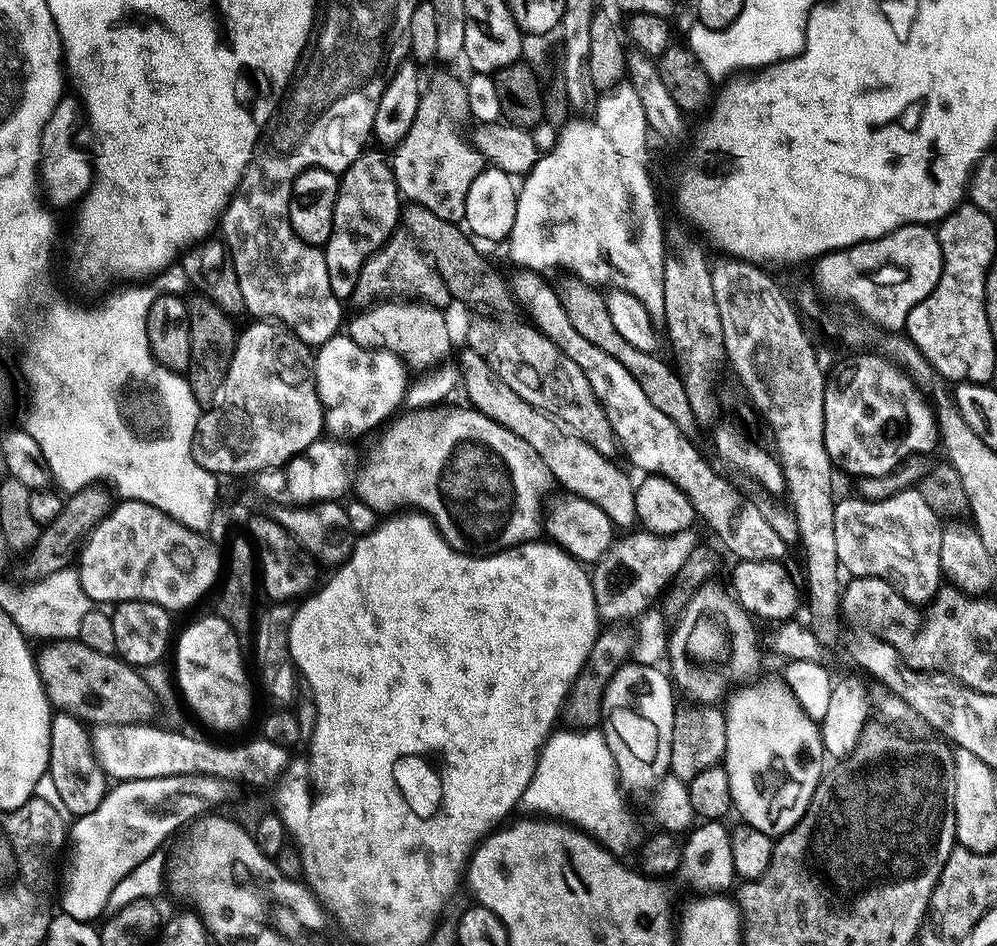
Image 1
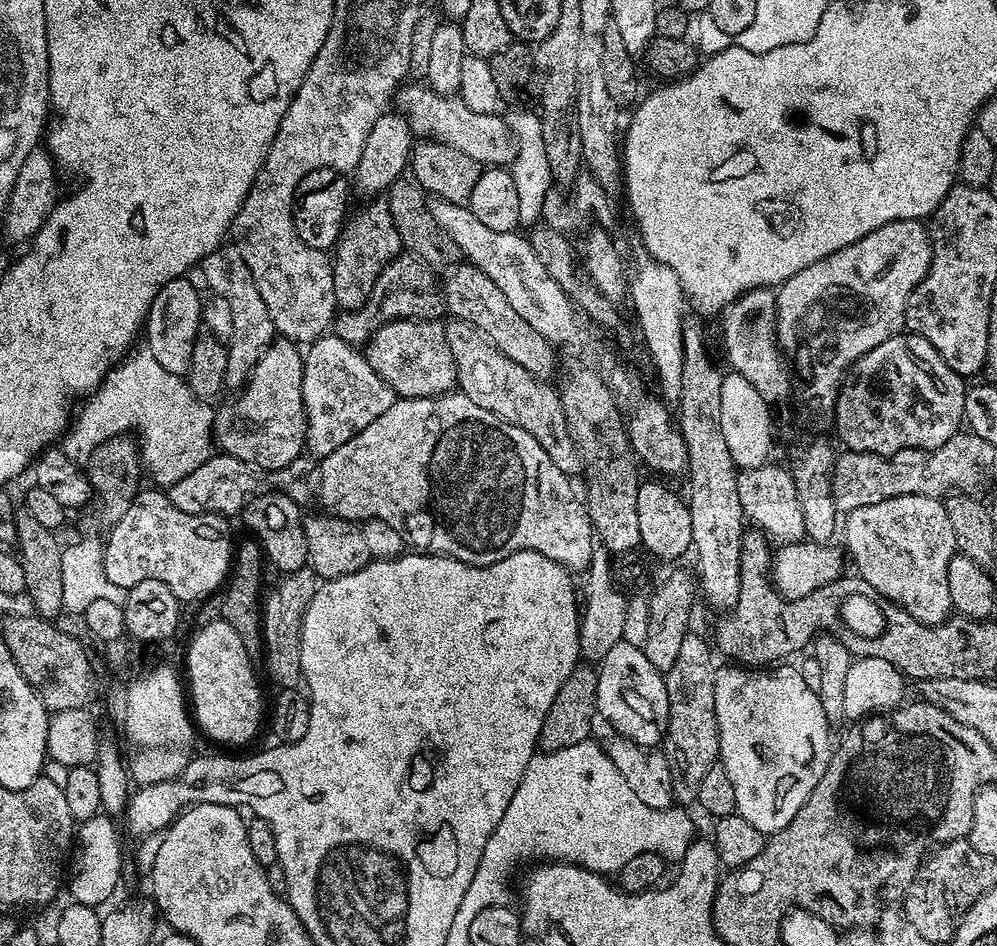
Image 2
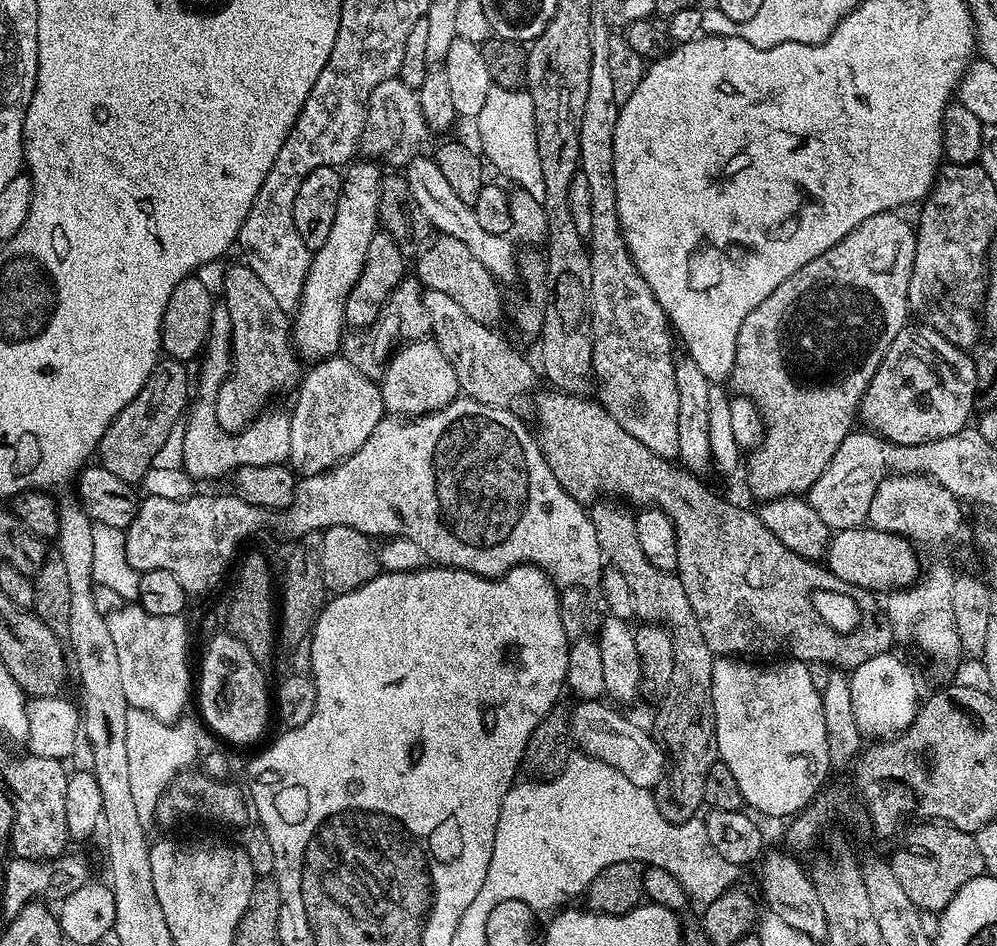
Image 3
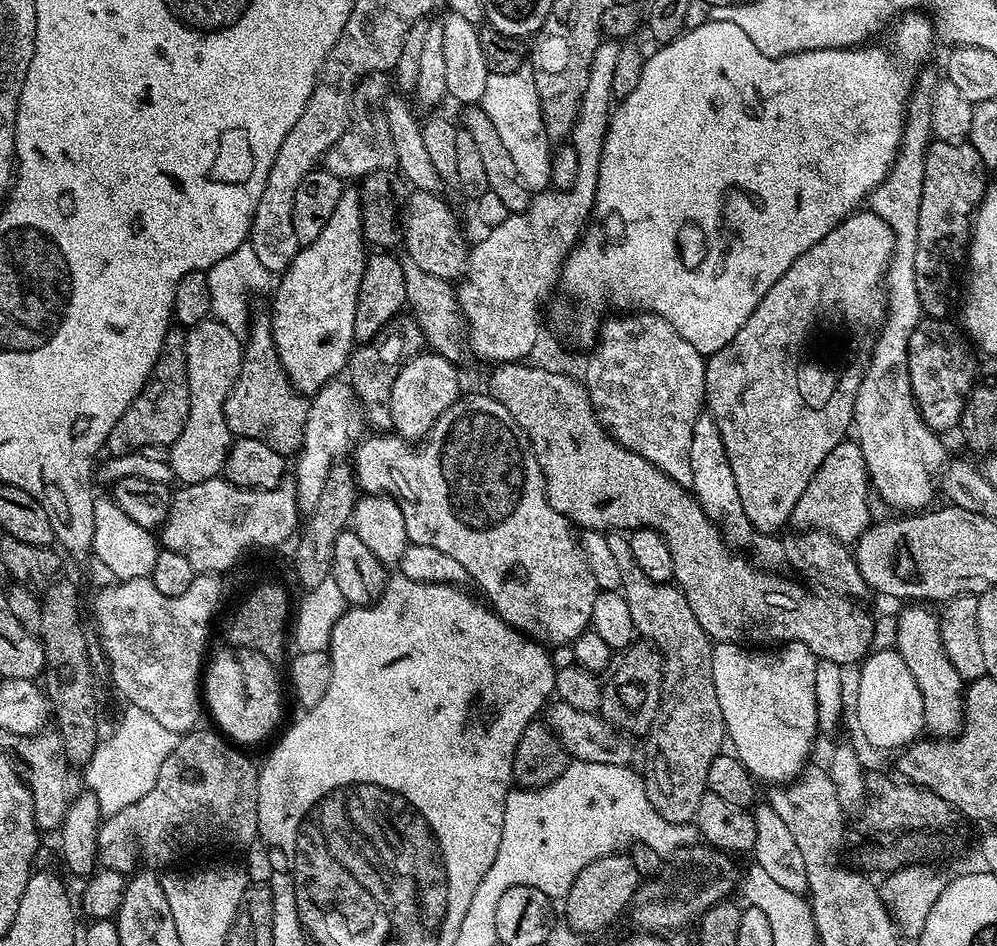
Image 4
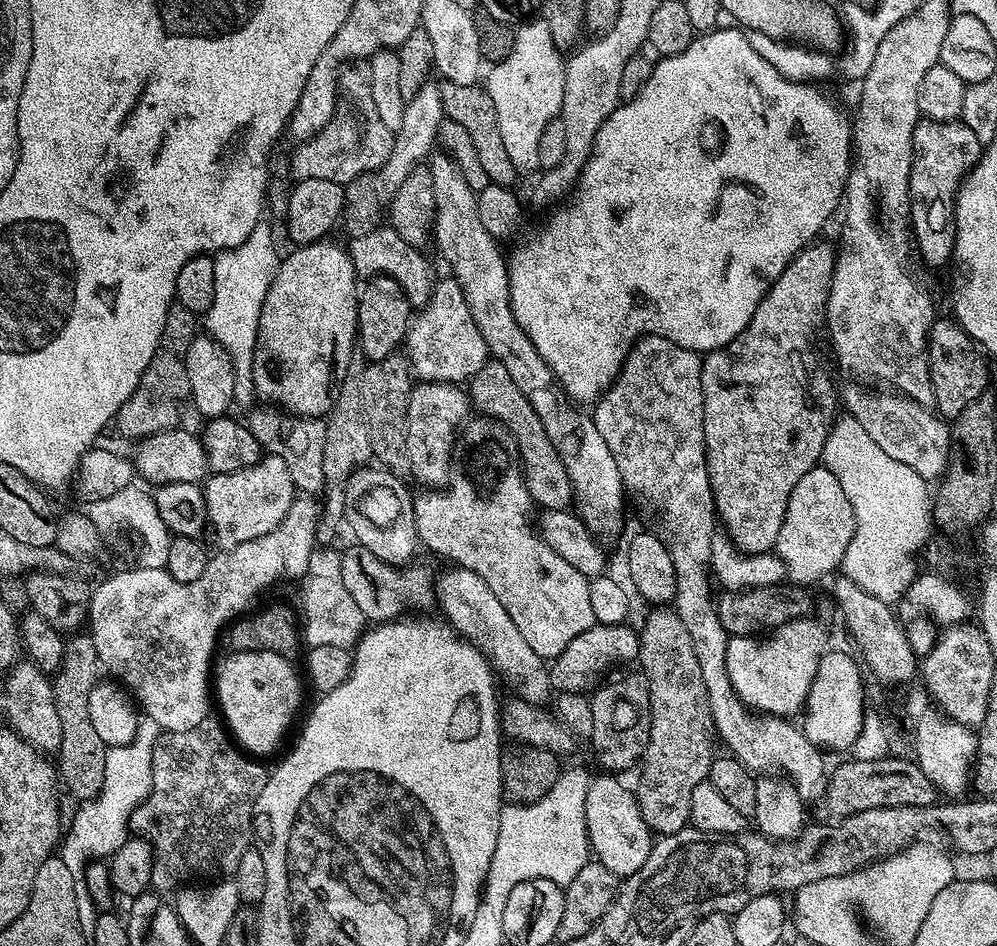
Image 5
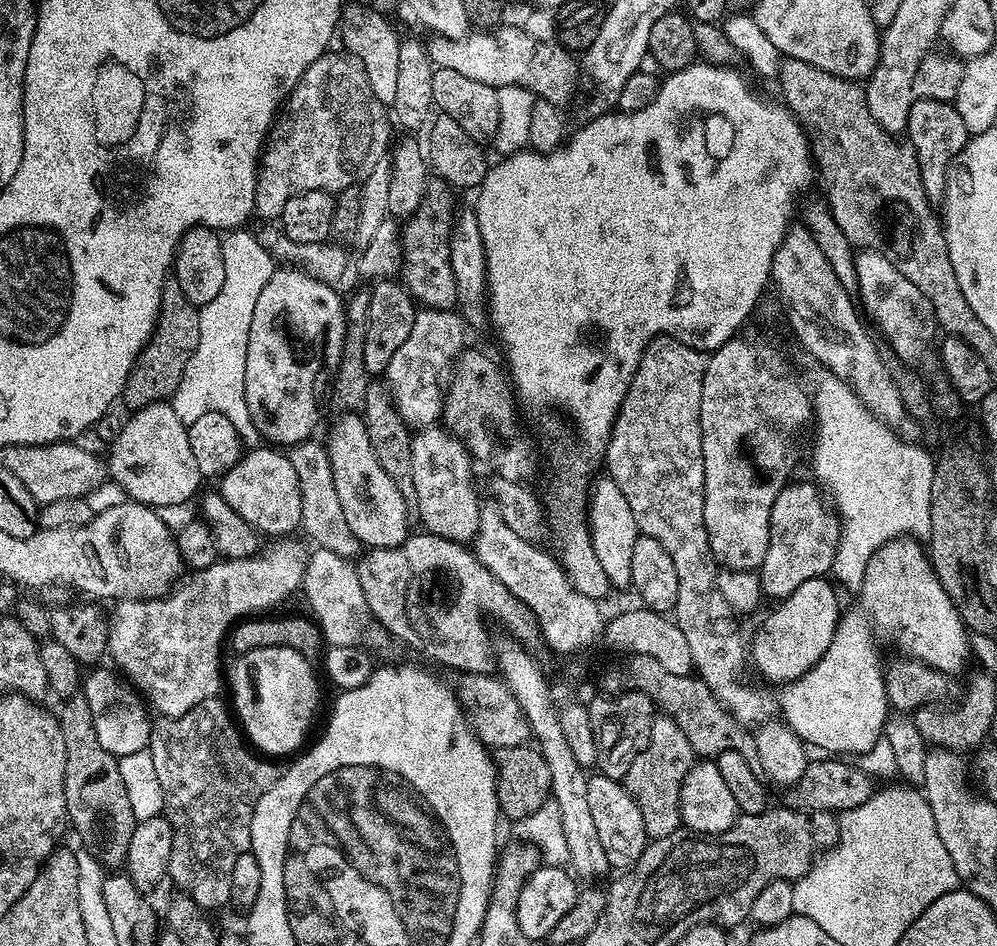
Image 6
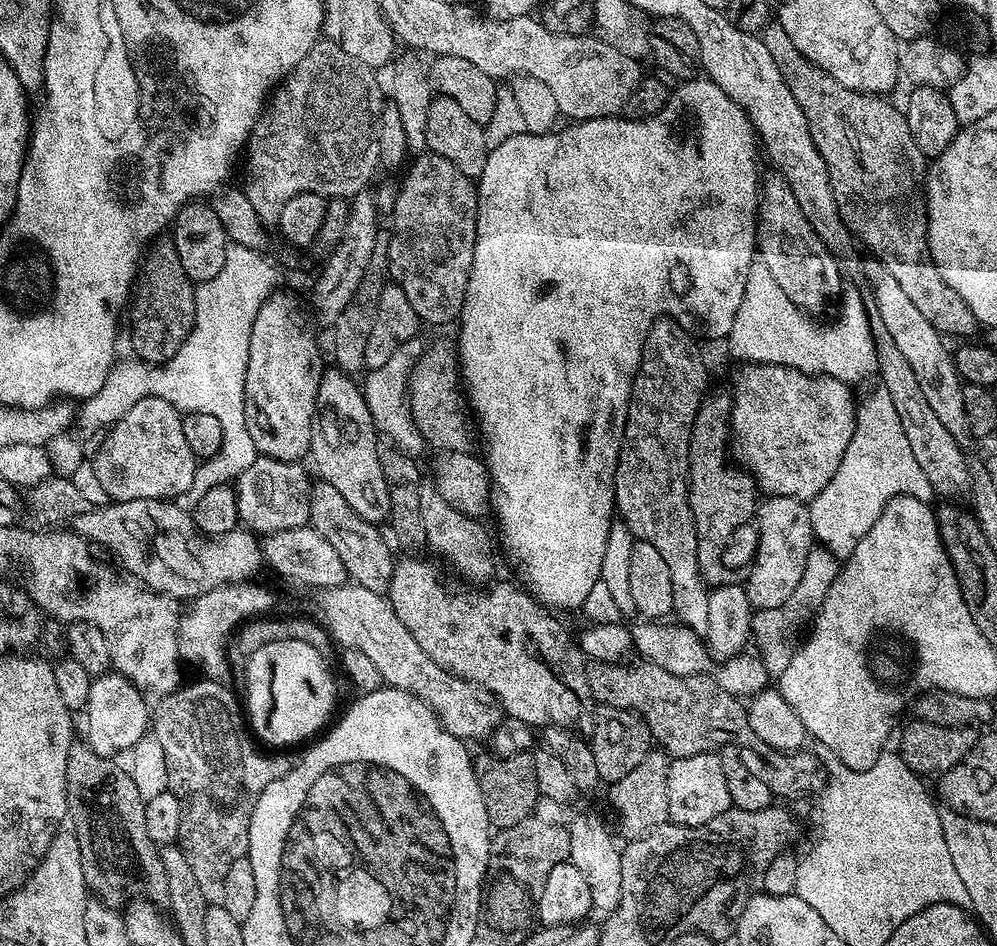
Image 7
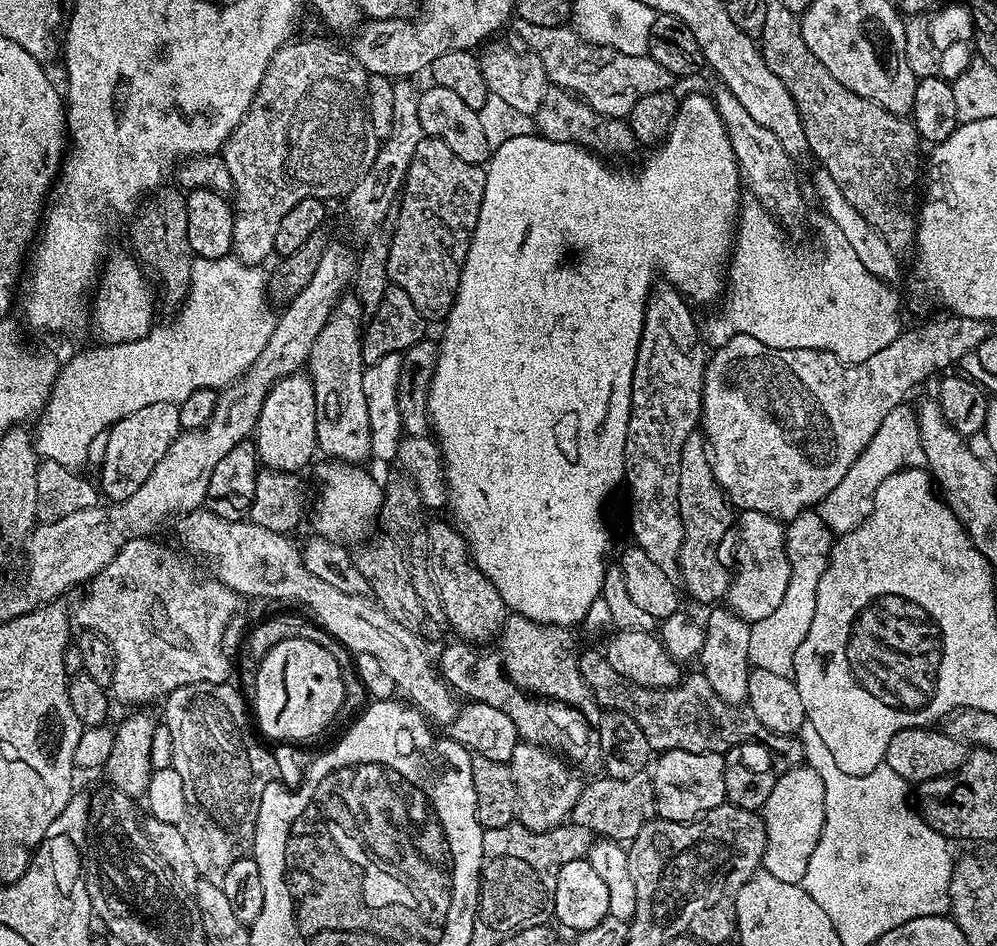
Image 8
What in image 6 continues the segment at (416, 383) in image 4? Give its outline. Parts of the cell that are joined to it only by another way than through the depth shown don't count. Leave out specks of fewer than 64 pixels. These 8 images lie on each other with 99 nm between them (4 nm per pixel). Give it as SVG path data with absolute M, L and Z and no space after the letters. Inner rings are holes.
M443 426L419 429L412 436L410 450L414 478L414 512L420 515L423 531L432 532L456 544L467 545L479 532L482 502L476 498L472 485L474 461L464 444Z

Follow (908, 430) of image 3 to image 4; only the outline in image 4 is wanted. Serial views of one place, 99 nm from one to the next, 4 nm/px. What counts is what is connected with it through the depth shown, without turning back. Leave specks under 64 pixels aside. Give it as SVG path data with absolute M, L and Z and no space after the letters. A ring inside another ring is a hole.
M925 319L916 327L914 334L910 334L908 343L912 397L916 400L920 417L937 434L945 434L951 428L953 431L959 425L962 410L972 392L973 384L978 379L978 360L972 357L973 349L969 341L957 325L956 329L948 323L947 319Z

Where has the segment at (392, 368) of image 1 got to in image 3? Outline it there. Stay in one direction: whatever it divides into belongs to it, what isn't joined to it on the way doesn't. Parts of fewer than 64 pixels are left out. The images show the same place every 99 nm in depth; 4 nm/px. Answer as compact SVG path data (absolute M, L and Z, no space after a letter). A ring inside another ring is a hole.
M343 355L329 356L311 365L312 368L303 373L298 385L300 393L296 396L296 405L290 408L290 454L288 460L291 467L301 477L313 476L319 472L326 472L341 464L350 454L354 454L374 434L374 426L385 419L384 399L380 393L379 383L366 374L358 374L350 362L346 362Z

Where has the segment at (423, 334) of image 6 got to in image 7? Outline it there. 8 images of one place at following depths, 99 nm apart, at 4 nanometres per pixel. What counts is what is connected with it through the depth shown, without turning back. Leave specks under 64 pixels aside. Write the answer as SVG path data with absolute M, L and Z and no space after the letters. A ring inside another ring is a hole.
M417 338L406 342L386 366L378 366L367 373L368 381L363 381L362 391L368 397L368 403L372 410L372 421L377 433L388 439L391 447L409 454L416 454L419 448L425 447L422 434L418 426L414 426L412 412L408 409L408 376L412 373L412 367L416 365L416 359L422 355L426 344L423 339Z

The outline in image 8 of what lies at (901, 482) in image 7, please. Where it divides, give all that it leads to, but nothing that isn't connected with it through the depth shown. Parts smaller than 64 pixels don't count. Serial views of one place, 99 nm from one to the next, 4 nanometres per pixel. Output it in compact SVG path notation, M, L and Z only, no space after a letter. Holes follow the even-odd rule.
M901 406L886 414L882 426L867 447L860 452L859 458L842 478L842 482L827 495L824 501L820 502L818 506L820 517L826 521L828 528L835 535L841 536L853 531L861 523L878 486L890 474L919 465L920 432L917 430L915 411L906 409Z

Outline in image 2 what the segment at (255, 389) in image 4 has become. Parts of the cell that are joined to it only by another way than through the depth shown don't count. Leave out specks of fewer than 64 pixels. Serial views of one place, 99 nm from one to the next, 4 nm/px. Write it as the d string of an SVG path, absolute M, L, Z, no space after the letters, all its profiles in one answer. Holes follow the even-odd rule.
M232 246L215 248L205 260L200 261L198 271L206 274L206 285L216 296L224 299L228 307L228 320L232 323L232 337L227 337L228 361L226 362L225 389L239 389L247 384L252 375L252 368L263 354L277 339L278 333L266 310L266 302L262 302L262 294L250 274L250 266L242 258L242 254Z

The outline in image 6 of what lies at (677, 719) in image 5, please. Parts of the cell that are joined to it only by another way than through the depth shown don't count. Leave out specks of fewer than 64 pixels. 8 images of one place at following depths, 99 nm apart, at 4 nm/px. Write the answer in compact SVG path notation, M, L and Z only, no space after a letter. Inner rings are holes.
M663 714L653 715L652 743L648 744L634 758L630 770L626 770L623 785L631 794L638 810L642 812L642 821L645 823L645 834L649 841L666 838L666 834L674 834L681 827L680 795L682 782L686 774L690 774L693 764L698 757L686 734L673 722L670 717Z

